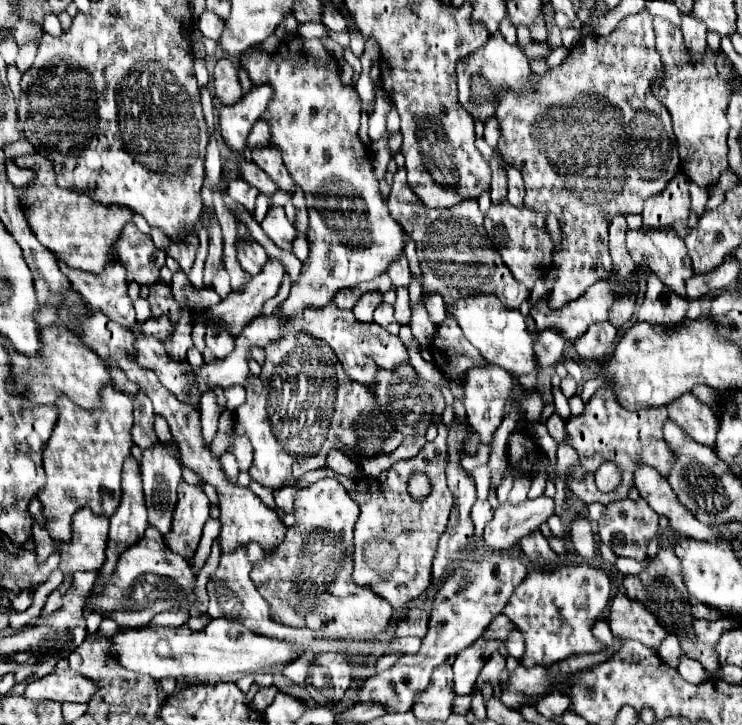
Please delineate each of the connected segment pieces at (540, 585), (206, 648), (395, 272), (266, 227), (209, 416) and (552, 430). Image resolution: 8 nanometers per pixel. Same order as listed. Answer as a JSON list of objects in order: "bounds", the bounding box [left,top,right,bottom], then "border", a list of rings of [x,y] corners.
[{"bounds":[503,564,611,664],"border":[[[589,564],[561,566],[555,570],[529,570],[527,578],[515,588],[503,610],[525,636],[525,654],[521,664],[555,664],[573,654],[601,652],[603,646],[591,634],[591,628],[595,618],[611,600],[610,589],[609,575]]]},{"bounds":[111,618,297,682],"border":[[[215,618],[207,624],[205,630],[189,630],[189,628],[163,628],[163,626],[143,626],[143,628],[127,628],[119,630],[117,636],[113,636],[111,652],[121,660],[121,664],[129,670],[153,676],[155,680],[161,678],[207,678],[209,682],[233,682],[250,678],[253,682],[255,674],[279,674],[291,660],[297,658],[297,650],[293,642],[289,640],[277,640],[277,638],[261,638],[259,634],[247,630],[237,620],[225,620]]]},{"bounds":[387,252,409,288],"border":[[[401,252],[399,260],[395,260],[395,264],[389,266],[387,274],[391,276],[393,286],[403,286],[403,288],[409,286],[409,262],[407,262],[405,252]]]},{"bounds":[261,206,295,250],"border":[[[271,206],[267,216],[261,222],[263,232],[283,250],[291,250],[291,242],[295,238],[295,226],[289,222],[287,214],[279,206]]]},{"bounds":[200,390,219,444],"border":[[[213,390],[205,392],[200,398],[200,418],[205,442],[211,444],[218,429],[219,409]]]},{"bounds":[545,414,567,442],"border":[[[551,414],[549,418],[547,418],[547,422],[545,422],[545,426],[547,426],[547,430],[549,430],[549,434],[551,434],[551,438],[555,440],[555,442],[565,442],[567,440],[567,432],[565,432],[565,420],[559,416],[559,414]]]}]

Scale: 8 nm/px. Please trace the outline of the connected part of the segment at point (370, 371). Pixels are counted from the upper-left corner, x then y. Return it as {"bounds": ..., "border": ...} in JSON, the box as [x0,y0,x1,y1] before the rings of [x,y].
{"bounds":[343,320,409,384],"border":[[[353,320],[353,324],[345,324],[345,364],[343,370],[345,374],[349,374],[351,380],[359,380],[363,384],[373,384],[377,380],[377,372],[379,370],[389,370],[395,372],[399,364],[407,364],[409,362],[409,354],[407,348],[403,346],[403,342],[385,332],[385,328],[381,328],[375,322],[359,322]]]}

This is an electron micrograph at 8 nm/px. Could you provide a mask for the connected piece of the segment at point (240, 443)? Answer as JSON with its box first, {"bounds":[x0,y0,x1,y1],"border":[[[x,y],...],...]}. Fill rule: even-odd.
{"bounds":[229,436,253,470],"border":[[[235,436],[233,438],[233,446],[229,448],[229,452],[235,454],[235,458],[239,462],[239,468],[247,470],[247,464],[251,464],[251,460],[253,460],[253,448],[251,448],[249,440]]]}

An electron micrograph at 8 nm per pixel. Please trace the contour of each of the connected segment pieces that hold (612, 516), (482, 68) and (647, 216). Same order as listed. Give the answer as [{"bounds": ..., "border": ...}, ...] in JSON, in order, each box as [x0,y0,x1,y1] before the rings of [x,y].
[{"bounds":[599,500,661,558],"border":[[[621,500],[621,502],[613,502],[605,508],[603,518],[599,520],[599,536],[601,542],[605,546],[609,546],[617,556],[629,556],[629,558],[647,558],[647,544],[651,542],[653,536],[659,536],[661,528],[659,528],[659,518],[655,516],[655,512],[649,508],[649,504],[645,504],[645,500],[633,502],[633,500]]]},{"bounds":[457,32,535,122],"border":[[[495,32],[489,36],[487,44],[481,46],[481,50],[465,56],[457,64],[457,80],[459,80],[459,102],[461,106],[475,118],[485,122],[495,114],[497,102],[501,94],[505,92],[515,92],[515,94],[525,94],[525,92],[535,92],[535,82],[533,82],[533,70],[529,64],[529,58],[523,54],[519,46],[507,44],[501,32]]]},{"bounds":[641,172,689,228],"border":[[[677,172],[661,194],[645,200],[645,208],[641,212],[643,228],[669,228],[675,222],[687,224],[689,212],[687,178],[683,172]]]}]

